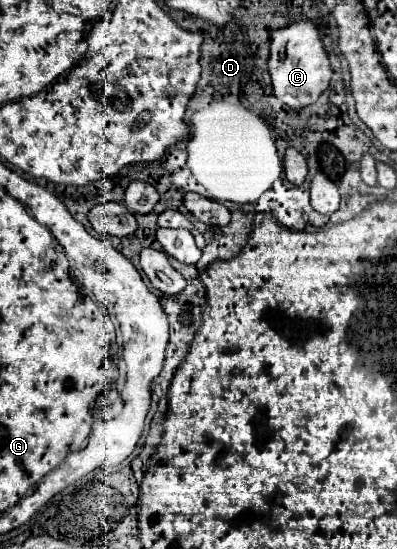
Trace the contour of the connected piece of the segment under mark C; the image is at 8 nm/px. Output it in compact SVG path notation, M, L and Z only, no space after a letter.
M294 19L286 27L272 31L268 73L272 77L272 91L276 99L292 109L302 109L314 103L328 89L332 67L328 61L328 53L322 45L322 35L314 21Z

